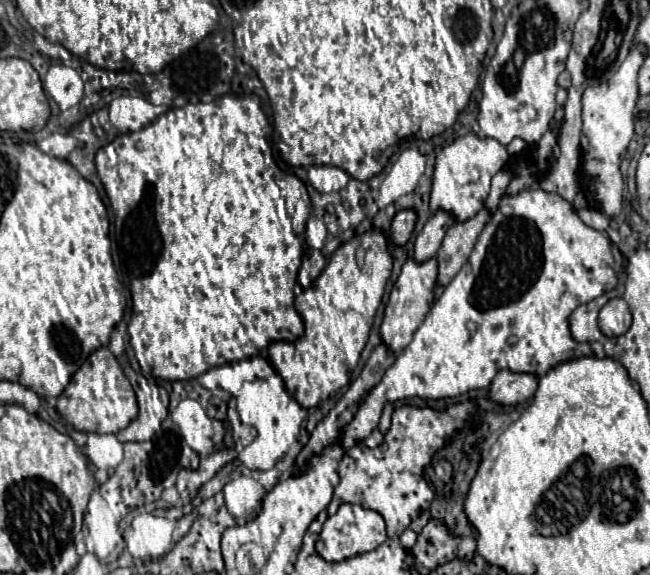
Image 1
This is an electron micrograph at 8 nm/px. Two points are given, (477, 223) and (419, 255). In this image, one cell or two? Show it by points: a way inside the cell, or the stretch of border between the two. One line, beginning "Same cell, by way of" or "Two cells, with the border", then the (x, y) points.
Two cells, with the border (436, 258), (437, 251), (439, 251), (439, 249), (441, 248), (443, 239), (445, 238), (447, 231), (449, 230), (450, 224), (453, 224), (454, 222)

